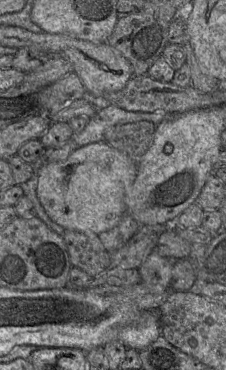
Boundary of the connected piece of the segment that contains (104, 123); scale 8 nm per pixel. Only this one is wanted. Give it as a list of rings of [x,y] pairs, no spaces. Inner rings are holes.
[[[111,104],[98,110],[95,115],[89,119],[85,128],[78,134],[74,134],[71,141],[73,141],[75,149],[80,148],[88,144],[103,141],[106,131],[111,127],[115,127],[116,125],[122,125],[136,121],[151,121],[152,123],[158,125],[173,115],[174,114],[168,114],[164,111],[128,111]]]

